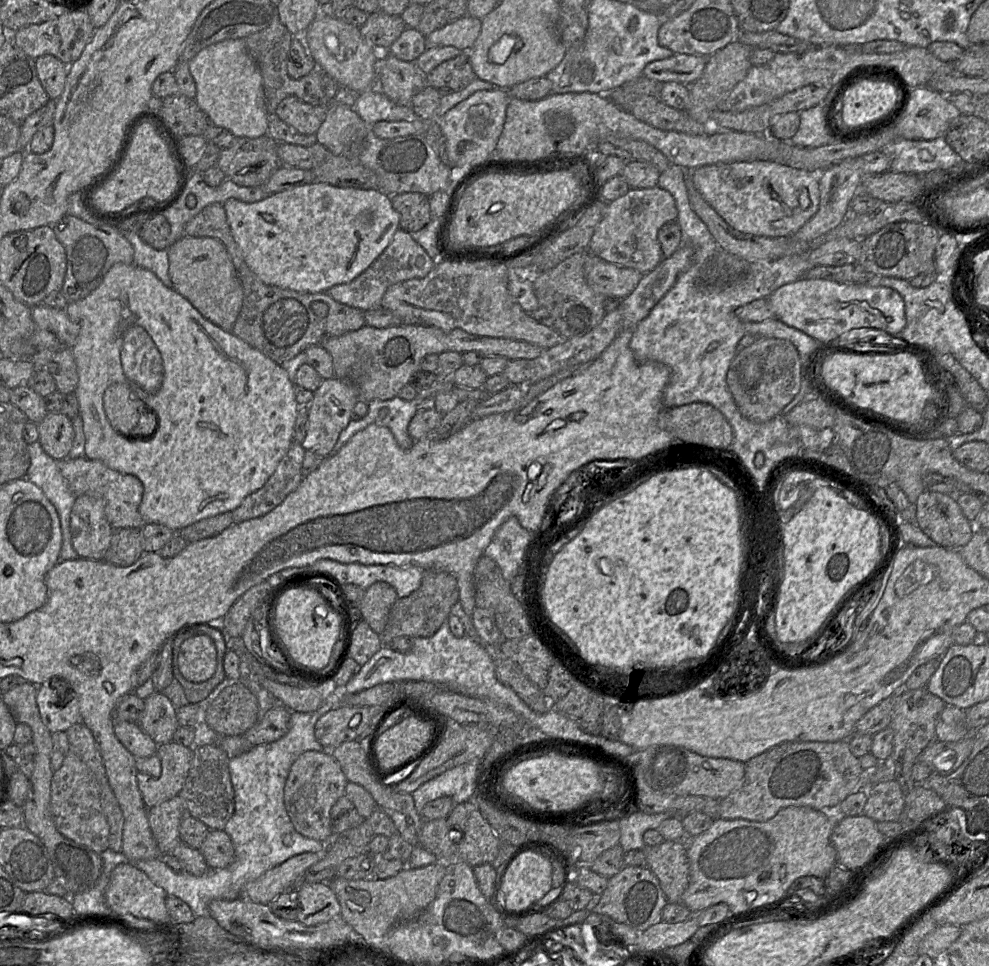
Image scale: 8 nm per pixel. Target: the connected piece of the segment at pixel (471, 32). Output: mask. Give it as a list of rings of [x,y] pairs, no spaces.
[[[465,15],[455,21],[448,22],[425,36],[425,46],[452,46],[462,52],[468,52],[481,32],[481,20]]]

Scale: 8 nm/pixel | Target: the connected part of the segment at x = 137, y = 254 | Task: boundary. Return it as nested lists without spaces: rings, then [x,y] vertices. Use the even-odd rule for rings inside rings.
[[[121,232],[134,249],[134,264],[153,272],[168,288],[173,288],[169,276],[167,250],[156,250],[141,240],[138,233]]]

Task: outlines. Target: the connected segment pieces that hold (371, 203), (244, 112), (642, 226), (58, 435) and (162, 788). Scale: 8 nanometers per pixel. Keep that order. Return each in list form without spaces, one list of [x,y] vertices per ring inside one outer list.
[[[310,182],[295,186],[294,188],[270,194],[266,198],[253,203],[244,203],[235,198],[230,198],[223,206],[233,238],[239,245],[243,258],[250,270],[266,285],[308,293],[325,292],[334,285],[348,283],[356,278],[371,265],[391,242],[394,233],[399,228],[400,221],[400,214],[393,208],[391,196],[386,193],[377,189],[333,186],[321,182]]]
[[[228,39],[209,45],[188,64],[196,84],[194,100],[211,124],[227,129],[235,138],[267,135],[270,112],[266,105],[262,76],[245,39]]]
[[[658,185],[653,188],[631,188],[625,195],[606,204],[604,216],[595,228],[586,252],[646,274],[663,260],[659,230],[666,223],[677,221],[677,217],[678,210],[673,197]]]
[[[47,413],[37,427],[38,441],[50,457],[55,460],[68,457],[74,440],[71,419],[62,413]]]
[[[175,742],[158,745],[156,755],[161,761],[161,775],[158,778],[137,772],[137,785],[147,809],[175,796],[183,788],[192,760],[193,748]]]

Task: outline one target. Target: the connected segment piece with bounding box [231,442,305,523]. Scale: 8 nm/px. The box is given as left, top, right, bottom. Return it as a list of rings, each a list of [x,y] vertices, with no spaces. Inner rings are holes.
[[[292,442],[266,483],[247,495],[241,504],[231,511],[233,522],[262,516],[279,505],[303,479],[301,466],[304,452],[301,443]]]

